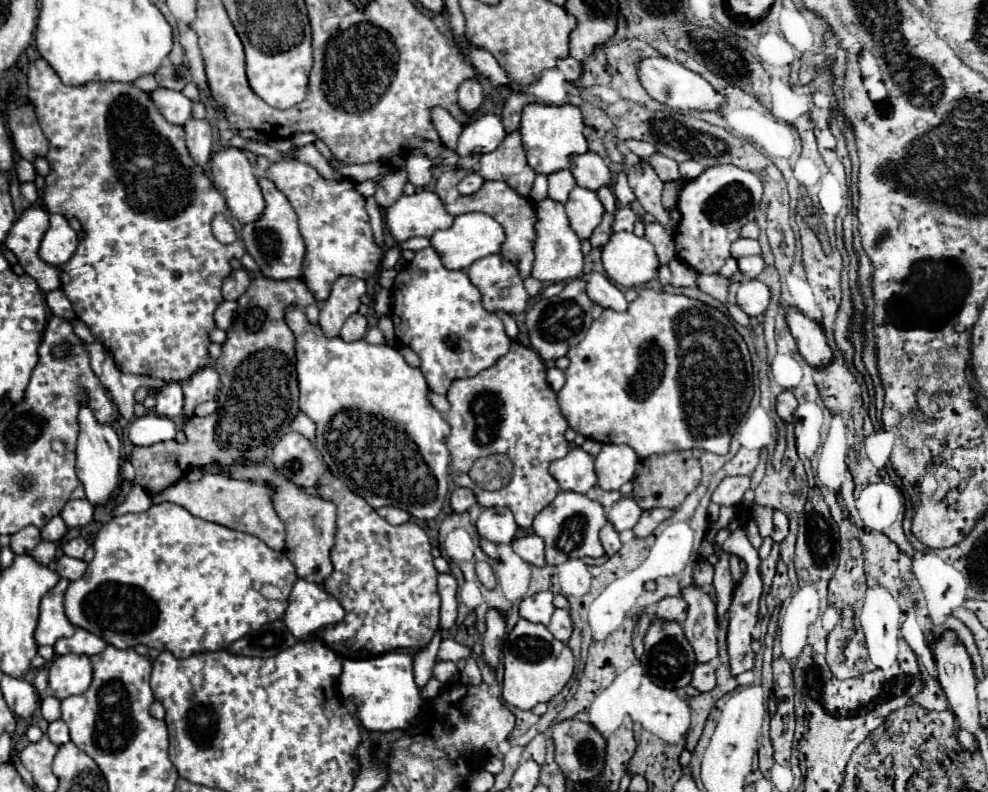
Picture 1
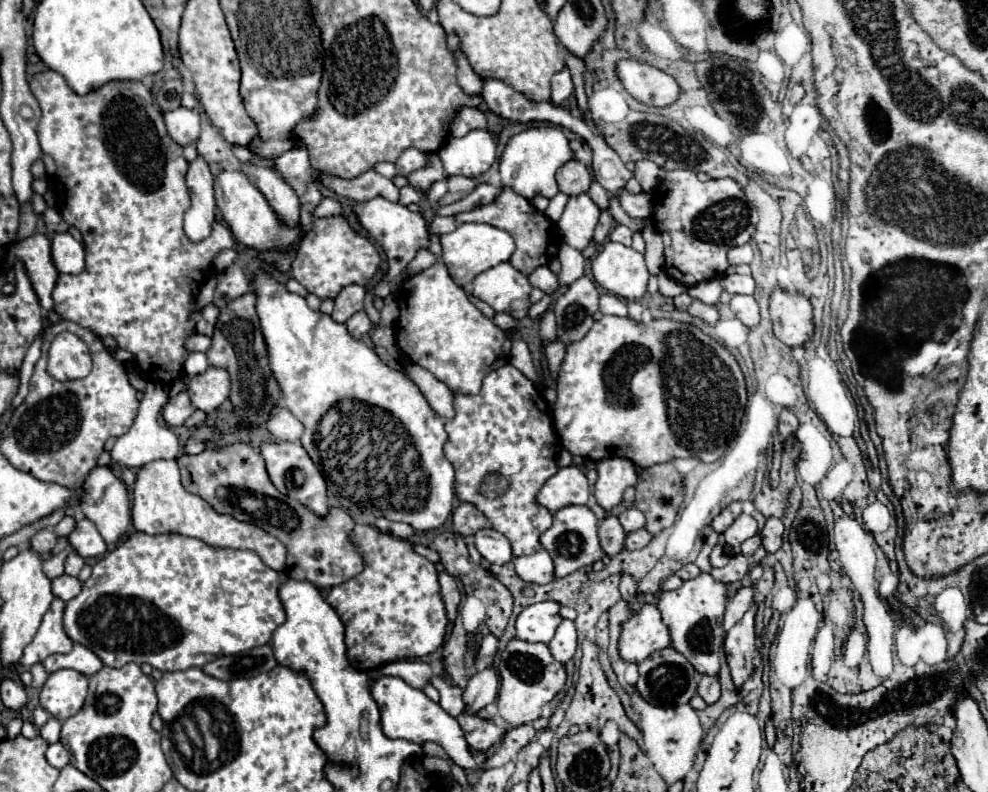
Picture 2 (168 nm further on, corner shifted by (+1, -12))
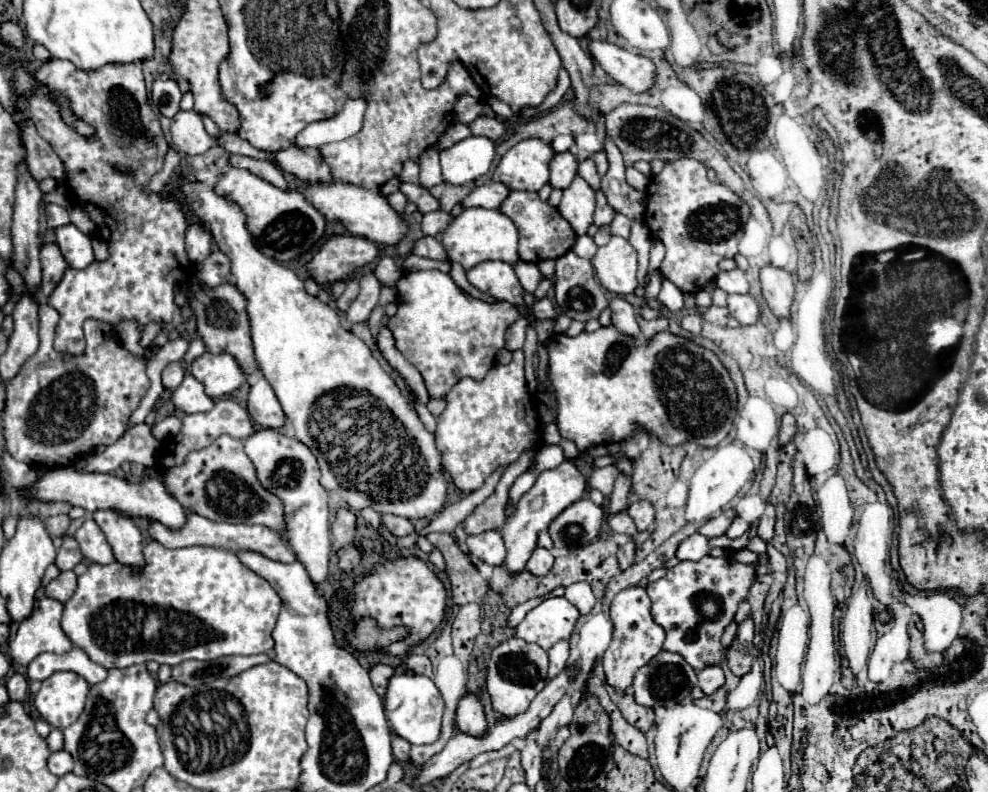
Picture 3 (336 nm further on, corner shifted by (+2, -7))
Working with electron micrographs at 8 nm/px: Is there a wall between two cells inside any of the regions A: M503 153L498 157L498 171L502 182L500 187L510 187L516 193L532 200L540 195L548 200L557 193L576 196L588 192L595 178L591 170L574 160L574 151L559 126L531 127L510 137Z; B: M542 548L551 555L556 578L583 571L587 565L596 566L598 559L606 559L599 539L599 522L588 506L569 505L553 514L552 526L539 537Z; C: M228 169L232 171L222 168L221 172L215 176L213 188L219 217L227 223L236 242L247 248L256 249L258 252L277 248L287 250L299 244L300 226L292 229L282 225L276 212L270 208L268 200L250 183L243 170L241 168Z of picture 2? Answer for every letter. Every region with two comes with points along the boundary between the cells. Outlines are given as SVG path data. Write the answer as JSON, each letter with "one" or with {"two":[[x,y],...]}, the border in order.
{"A":{"two":[[573,160],[568,160],[555,173],[555,180],[559,191]]},"B":"one","C":"one"}

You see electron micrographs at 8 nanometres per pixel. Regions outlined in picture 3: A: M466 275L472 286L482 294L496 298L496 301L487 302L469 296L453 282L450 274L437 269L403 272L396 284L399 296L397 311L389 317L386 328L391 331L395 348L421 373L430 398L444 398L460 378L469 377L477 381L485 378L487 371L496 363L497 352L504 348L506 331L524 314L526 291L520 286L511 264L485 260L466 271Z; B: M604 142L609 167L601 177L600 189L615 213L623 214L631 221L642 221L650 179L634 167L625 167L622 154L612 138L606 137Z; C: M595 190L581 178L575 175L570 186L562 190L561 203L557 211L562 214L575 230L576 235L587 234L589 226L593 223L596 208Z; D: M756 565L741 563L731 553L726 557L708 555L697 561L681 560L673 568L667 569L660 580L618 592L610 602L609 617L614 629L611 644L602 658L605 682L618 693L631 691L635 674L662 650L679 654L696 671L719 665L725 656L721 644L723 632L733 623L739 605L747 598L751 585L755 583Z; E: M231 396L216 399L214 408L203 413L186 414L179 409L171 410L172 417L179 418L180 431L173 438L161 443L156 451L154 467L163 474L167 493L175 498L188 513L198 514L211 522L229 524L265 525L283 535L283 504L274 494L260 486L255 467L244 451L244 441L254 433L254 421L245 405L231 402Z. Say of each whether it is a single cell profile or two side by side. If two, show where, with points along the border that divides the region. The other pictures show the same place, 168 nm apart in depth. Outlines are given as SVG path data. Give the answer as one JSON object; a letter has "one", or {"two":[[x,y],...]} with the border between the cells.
{"A":{"two":[[496,301],[505,299],[514,303],[522,310]]},"B":{"two":[[626,167],[625,180],[636,189],[645,193]]},"C":"one","D":{"two":[[645,585],[646,594],[651,602],[650,615],[665,634],[662,641],[662,649]]},"E":{"two":[[243,441],[222,434],[209,445],[191,451],[179,464],[169,468],[163,474]]}}

